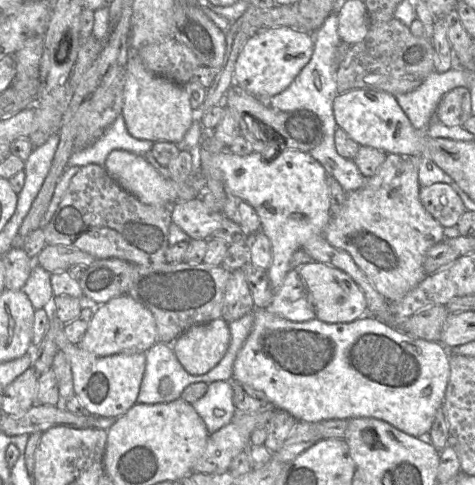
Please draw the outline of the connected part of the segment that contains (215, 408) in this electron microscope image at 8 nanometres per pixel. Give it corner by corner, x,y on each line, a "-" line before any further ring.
231,381
209,383
206,393
192,405
204,421
208,433
214,433
230,423
237,412
233,404

